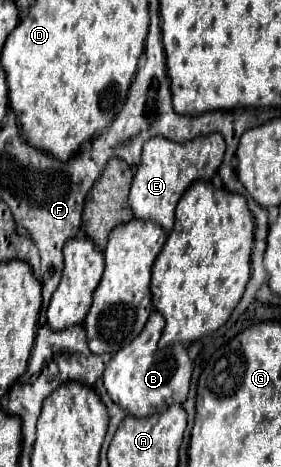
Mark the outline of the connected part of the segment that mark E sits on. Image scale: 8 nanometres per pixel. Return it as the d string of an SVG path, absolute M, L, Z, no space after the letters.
M218 132L206 134L206 138L198 136L182 144L162 138L162 136L154 136L148 142L144 142L142 158L136 166L134 182L132 182L130 196L128 196L128 204L134 216L140 220L154 220L164 230L170 232L174 226L174 210L184 190L192 182L210 180L216 174L218 166L222 164L224 152L226 152L226 144Z

